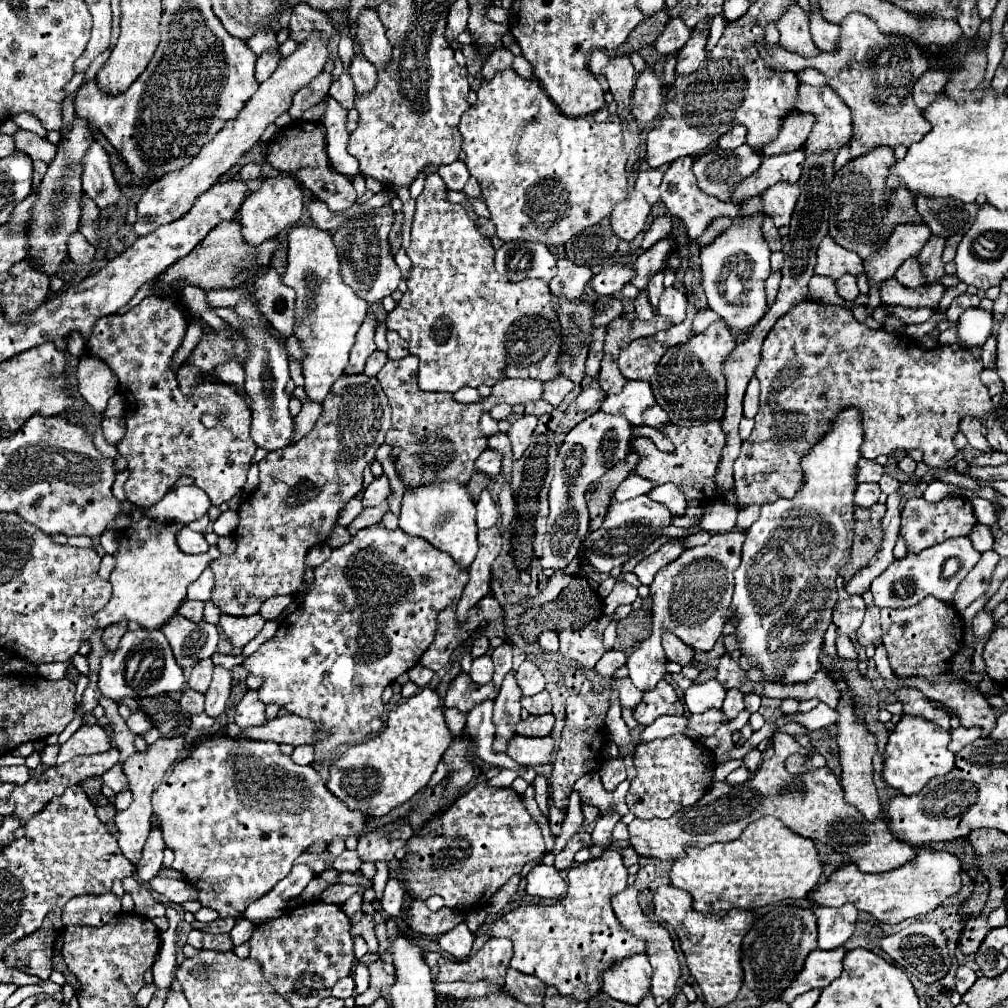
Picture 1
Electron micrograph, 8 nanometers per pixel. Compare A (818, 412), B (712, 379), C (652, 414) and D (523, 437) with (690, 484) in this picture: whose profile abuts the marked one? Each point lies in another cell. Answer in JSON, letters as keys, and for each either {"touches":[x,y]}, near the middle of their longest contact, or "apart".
{"A":{"touches":[737,498]},"B":{"touches":[697,424]},"C":{"touches":[664,425]},"D":"apart"}

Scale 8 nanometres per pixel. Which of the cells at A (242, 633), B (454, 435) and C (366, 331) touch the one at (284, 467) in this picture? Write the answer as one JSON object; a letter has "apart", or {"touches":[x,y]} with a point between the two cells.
{"A":{"touches":[239,615]},"B":{"touches":[388,404]},"C":{"touches":[353,373]}}

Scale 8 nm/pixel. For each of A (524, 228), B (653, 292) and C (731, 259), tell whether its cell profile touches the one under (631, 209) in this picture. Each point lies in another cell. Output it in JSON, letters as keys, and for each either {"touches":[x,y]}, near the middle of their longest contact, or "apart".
{"A":{"touches":[614,205]},"B":"apart","C":"apart"}

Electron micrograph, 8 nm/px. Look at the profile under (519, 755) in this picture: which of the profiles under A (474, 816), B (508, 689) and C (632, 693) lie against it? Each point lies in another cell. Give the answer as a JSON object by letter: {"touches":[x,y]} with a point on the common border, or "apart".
{"A":"apart","B":{"touches":[508,743]},"C":"apart"}

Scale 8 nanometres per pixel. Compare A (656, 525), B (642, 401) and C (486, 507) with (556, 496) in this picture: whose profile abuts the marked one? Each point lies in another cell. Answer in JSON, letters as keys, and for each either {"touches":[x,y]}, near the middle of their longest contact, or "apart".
{"A":{"touches":[582,542]},"B":{"touches":[617,415]},"C":"apart"}

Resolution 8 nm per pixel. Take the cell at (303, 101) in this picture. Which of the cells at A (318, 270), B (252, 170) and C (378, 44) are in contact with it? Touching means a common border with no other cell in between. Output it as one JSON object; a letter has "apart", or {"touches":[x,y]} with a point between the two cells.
{"A":"apart","B":"apart","C":"apart"}

